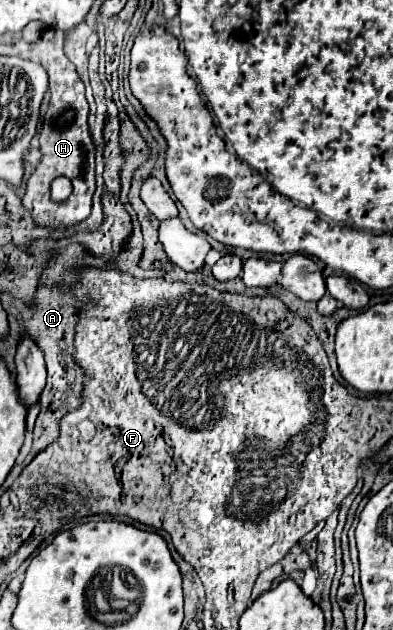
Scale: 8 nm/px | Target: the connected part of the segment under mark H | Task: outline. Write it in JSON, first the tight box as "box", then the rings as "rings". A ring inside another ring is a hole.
{"box":[16,27,94,228],"rings":[[[48,27],[36,42],[16,42],[16,56],[38,62],[48,72],[48,90],[50,102],[44,114],[44,126],[40,130],[40,152],[42,158],[26,182],[26,194],[22,196],[22,204],[30,210],[32,218],[42,226],[64,228],[74,226],[88,218],[94,194],[94,144],[88,132],[88,102],[84,98],[84,84],[76,74],[74,64],[64,56],[64,32]],[[56,62],[56,64],[54,64]],[[66,176],[72,182],[72,194],[64,202],[52,202],[50,198],[50,184],[54,178]]]}

